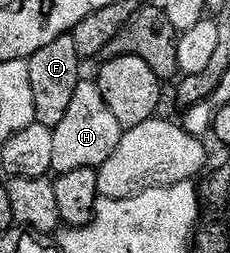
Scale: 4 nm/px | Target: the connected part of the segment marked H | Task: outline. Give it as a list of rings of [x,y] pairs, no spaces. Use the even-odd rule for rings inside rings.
[[[83,80],[75,88],[75,97],[67,107],[63,121],[52,131],[52,173],[59,175],[75,172],[75,168],[102,166],[107,160],[107,156],[111,156],[111,152],[115,152],[115,148],[119,148],[123,128],[119,124],[119,120],[115,120],[111,108],[107,108],[107,100],[103,100],[103,92],[99,92],[96,81]]]

